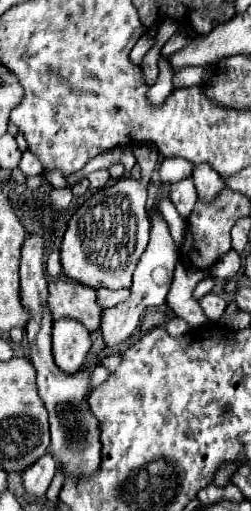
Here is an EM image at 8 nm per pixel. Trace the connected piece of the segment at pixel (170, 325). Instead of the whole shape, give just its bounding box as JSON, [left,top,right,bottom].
[165,318,189,338]

